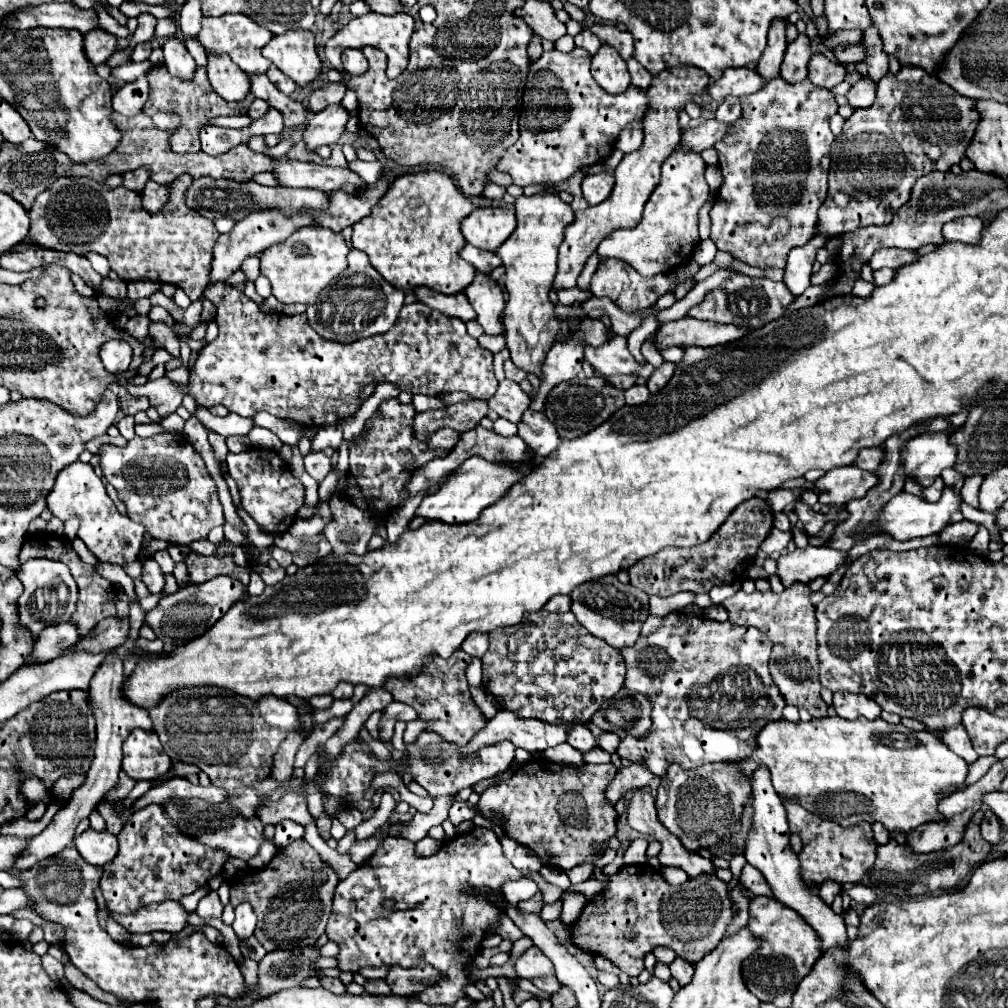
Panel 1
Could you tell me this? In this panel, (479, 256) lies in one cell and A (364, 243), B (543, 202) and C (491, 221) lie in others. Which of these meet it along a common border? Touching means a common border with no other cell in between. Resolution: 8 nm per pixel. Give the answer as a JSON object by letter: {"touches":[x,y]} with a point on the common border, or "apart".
{"A":{"touches":[465,260]},"B":{"touches":[499,257]},"C":{"touches":[480,247]}}

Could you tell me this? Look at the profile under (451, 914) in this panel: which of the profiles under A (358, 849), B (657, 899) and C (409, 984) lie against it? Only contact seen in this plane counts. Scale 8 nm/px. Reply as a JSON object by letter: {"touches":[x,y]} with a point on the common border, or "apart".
{"A":{"touches":[370,857]},"B":"apart","C":{"touches":[420,964]}}

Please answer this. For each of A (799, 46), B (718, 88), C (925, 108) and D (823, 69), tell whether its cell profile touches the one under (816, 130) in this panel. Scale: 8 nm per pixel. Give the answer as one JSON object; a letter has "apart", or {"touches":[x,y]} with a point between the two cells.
{"A":{"touches":[791,83]},"B":{"touches":[753,92]},"C":{"touches":[815,228]},"D":{"touches":[818,86]}}

